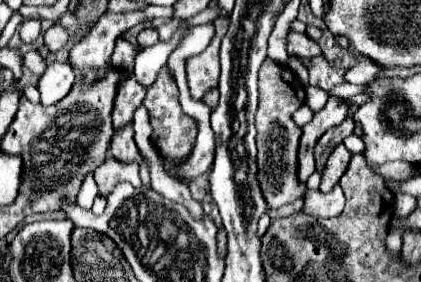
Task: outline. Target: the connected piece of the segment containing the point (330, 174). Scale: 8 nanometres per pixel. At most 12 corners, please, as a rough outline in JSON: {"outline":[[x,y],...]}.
{"outline":[[344,145],[330,153],[320,191],[328,193],[344,175],[350,153]]}

